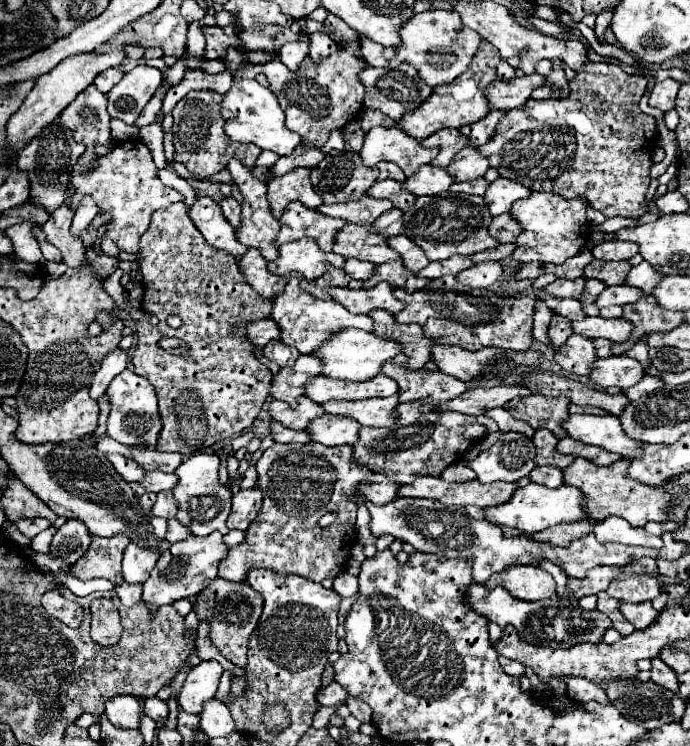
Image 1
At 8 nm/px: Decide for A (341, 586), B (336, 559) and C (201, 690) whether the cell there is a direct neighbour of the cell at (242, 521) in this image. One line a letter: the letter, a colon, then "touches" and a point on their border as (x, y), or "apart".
A: apart
B: touches (259, 509)
C: apart

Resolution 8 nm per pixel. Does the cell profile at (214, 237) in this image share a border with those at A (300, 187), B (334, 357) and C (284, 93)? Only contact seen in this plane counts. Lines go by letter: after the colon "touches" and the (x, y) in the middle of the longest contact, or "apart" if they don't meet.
A: apart
B: apart
C: apart

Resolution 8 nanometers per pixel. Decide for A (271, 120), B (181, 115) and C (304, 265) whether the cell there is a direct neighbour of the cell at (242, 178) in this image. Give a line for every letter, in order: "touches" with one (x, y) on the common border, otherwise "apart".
A: apart
B: touches (241, 162)
C: touches (277, 257)

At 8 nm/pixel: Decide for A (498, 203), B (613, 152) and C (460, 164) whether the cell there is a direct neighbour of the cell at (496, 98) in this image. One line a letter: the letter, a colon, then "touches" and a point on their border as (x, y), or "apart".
A: apart
B: touches (519, 106)
C: apart

